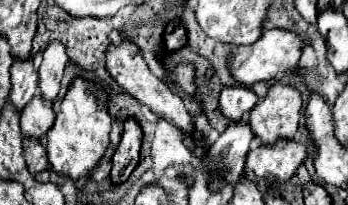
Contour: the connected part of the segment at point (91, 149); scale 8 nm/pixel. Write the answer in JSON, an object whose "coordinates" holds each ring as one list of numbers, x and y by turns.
{"coordinates":[[74,79,64,101,60,103,60,109,56,109,54,127,46,135,50,169,74,181,80,177,90,177,92,169,98,167,110,145,110,129,112,117,106,111,106,93,84,79]]}

